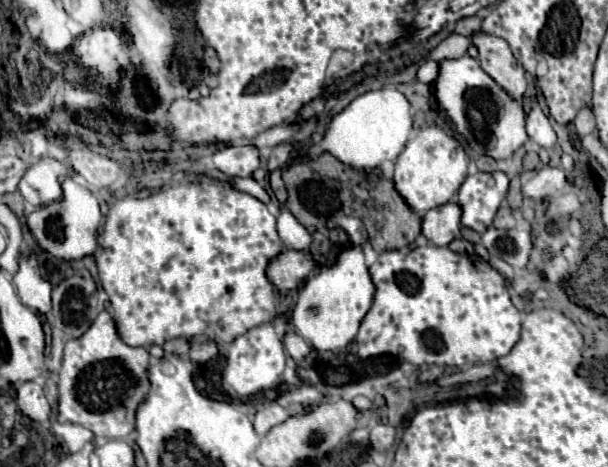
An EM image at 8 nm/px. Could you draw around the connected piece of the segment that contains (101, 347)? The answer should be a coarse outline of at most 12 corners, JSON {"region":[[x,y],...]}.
{"region":[[102,311],[66,341],[58,421],[134,431],[148,351]]}

